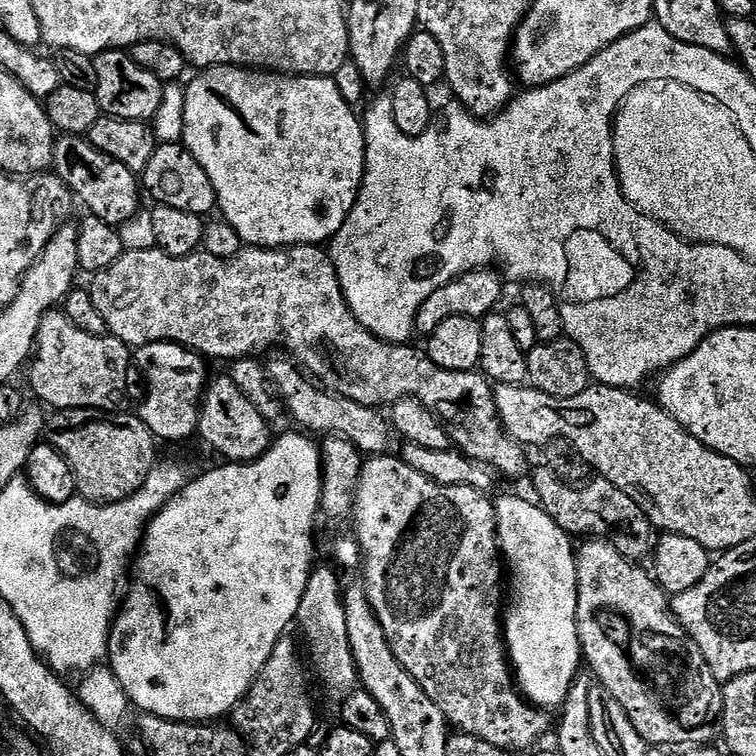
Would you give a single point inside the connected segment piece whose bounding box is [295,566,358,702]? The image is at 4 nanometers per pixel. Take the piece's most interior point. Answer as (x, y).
(322, 617)

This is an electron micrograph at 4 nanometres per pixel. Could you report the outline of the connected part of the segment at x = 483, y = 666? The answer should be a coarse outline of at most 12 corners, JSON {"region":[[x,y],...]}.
{"region":[[365,459],[368,601],[449,725],[528,748],[496,506]]}

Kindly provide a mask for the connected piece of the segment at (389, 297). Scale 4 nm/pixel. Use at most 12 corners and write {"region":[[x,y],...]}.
{"region":[[362,112],[364,180],[330,255],[352,317],[413,339],[437,292],[406,210],[414,136]]}

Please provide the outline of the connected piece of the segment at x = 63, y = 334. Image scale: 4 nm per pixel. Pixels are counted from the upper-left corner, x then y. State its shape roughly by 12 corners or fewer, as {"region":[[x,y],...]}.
{"region":[[43,316],[29,365],[55,411],[117,411],[132,350]]}

